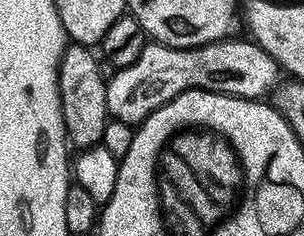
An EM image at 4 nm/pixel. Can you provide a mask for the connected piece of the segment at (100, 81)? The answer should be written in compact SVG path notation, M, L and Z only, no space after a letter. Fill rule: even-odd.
M69 43L61 56L57 82L61 96L61 110L68 144L74 150L80 151L95 145L100 145L103 131L111 120L107 111L106 78L100 74L100 60L92 48Z

